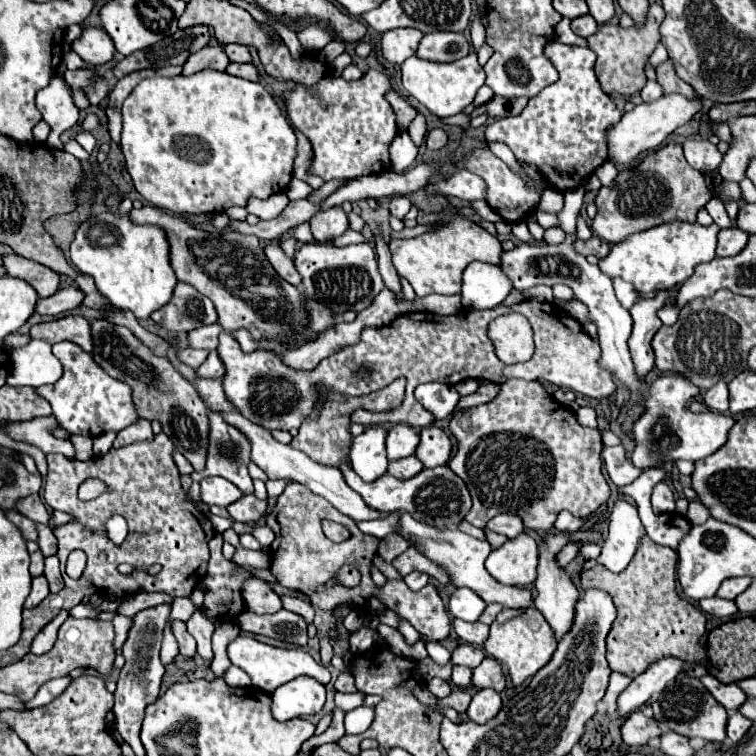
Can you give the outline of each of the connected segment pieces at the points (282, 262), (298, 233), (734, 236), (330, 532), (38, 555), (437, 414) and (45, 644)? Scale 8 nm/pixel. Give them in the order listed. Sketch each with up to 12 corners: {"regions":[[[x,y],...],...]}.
{"regions":[[[267,245],[273,269],[291,285],[301,285],[293,261],[279,245]],[[309,222],[295,228],[294,238],[300,243],[314,241]],[[737,227],[717,235],[717,257],[737,255],[749,235]],[[327,521],[323,525],[325,533],[335,543],[349,537],[343,525]],[[27,543],[31,555],[31,575],[43,573],[43,553],[37,543]],[[425,383],[415,399],[439,421],[455,411],[459,393]],[[61,611],[33,639],[31,653],[47,653],[57,637],[57,629],[67,619]]]}

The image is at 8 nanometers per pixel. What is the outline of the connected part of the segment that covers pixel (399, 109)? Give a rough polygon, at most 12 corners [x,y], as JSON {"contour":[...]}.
{"contour":[[389,89],[387,101],[391,103],[397,125],[407,131],[417,111],[403,97]]}

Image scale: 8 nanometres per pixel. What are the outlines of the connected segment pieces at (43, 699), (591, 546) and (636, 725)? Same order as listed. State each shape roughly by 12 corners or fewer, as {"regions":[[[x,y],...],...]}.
{"regions":[[[69,676],[49,680],[25,704],[33,709],[50,703],[69,686]],[[583,543],[579,555],[583,559],[597,559],[601,545]],[[641,711],[631,713],[621,725],[627,745],[647,745],[659,737],[657,721]]]}

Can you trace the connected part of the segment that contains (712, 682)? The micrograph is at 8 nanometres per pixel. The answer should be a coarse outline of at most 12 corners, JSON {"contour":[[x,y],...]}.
{"contour":[[713,675],[701,683],[729,711],[747,695],[737,683],[721,683]]}

